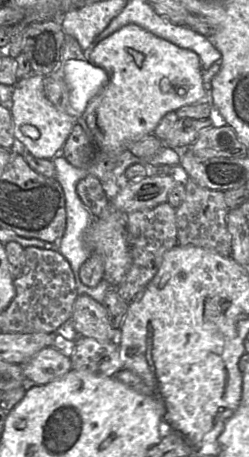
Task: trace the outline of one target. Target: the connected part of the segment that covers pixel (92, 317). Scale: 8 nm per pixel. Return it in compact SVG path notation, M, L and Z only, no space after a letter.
M78 294L71 322L79 336L99 342L120 339L120 330L111 325L105 307L86 294Z

